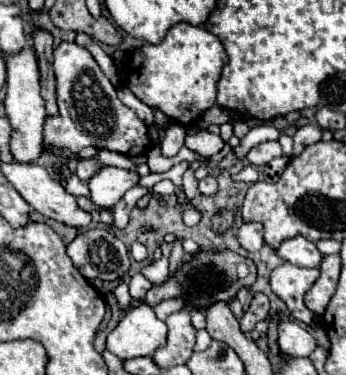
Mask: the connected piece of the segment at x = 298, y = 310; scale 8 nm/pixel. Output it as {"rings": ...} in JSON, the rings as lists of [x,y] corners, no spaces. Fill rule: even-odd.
{"rings":[[[282,263],[270,275],[272,291],[286,301],[288,313],[306,325],[312,321],[314,313],[304,305],[302,299],[304,299],[304,293],[314,285],[318,275],[320,275],[318,267],[306,269],[292,263]]]}

